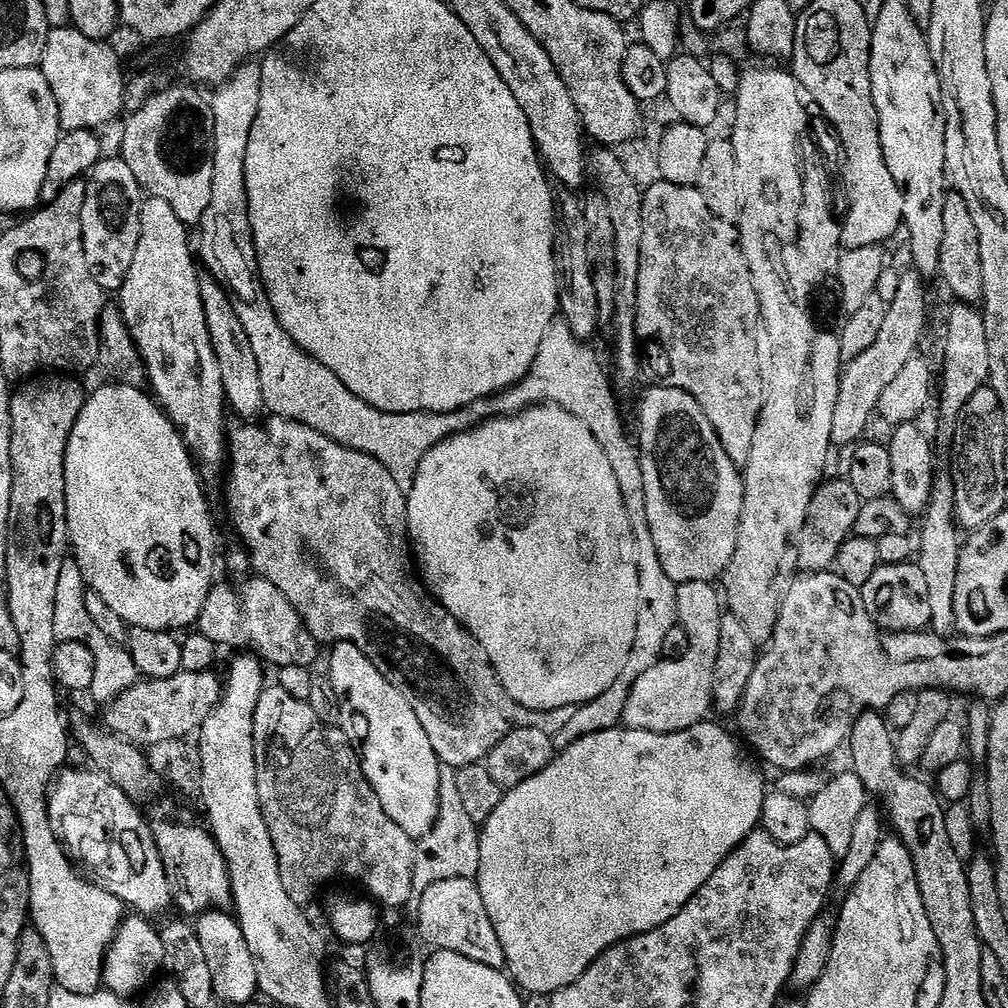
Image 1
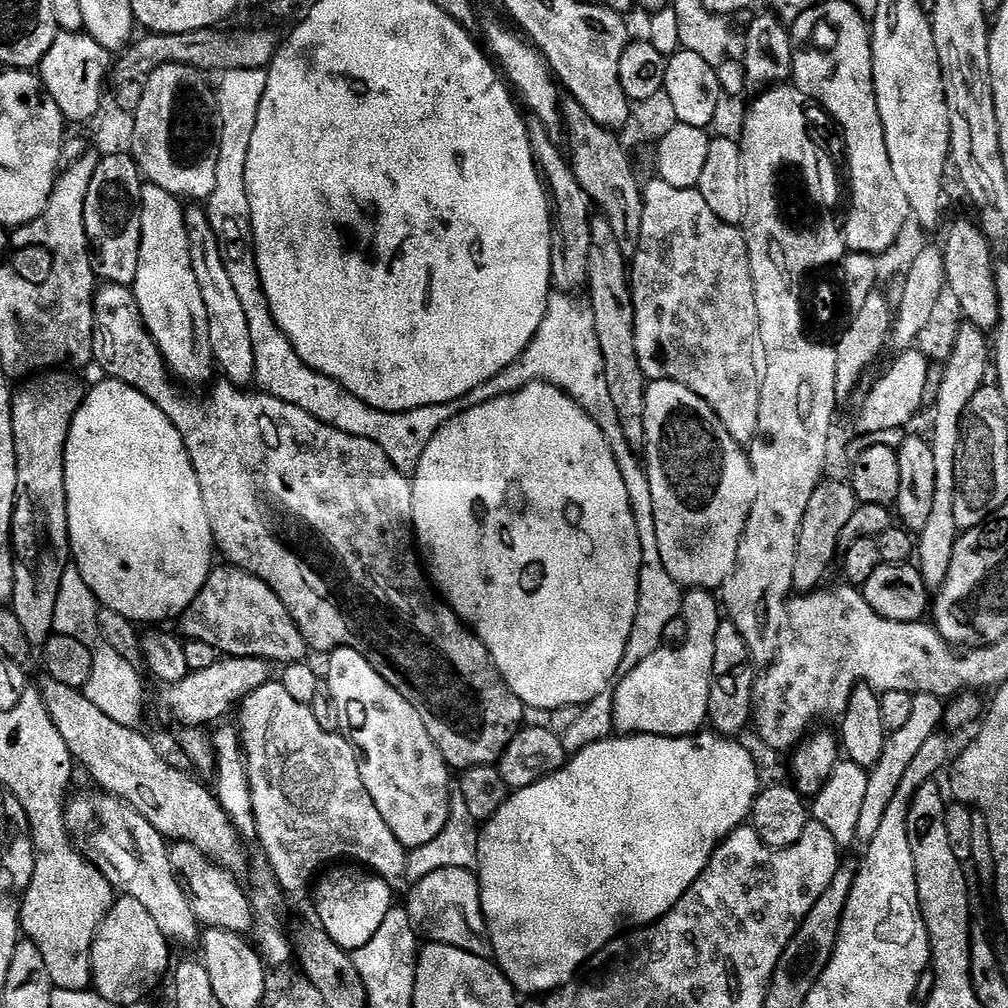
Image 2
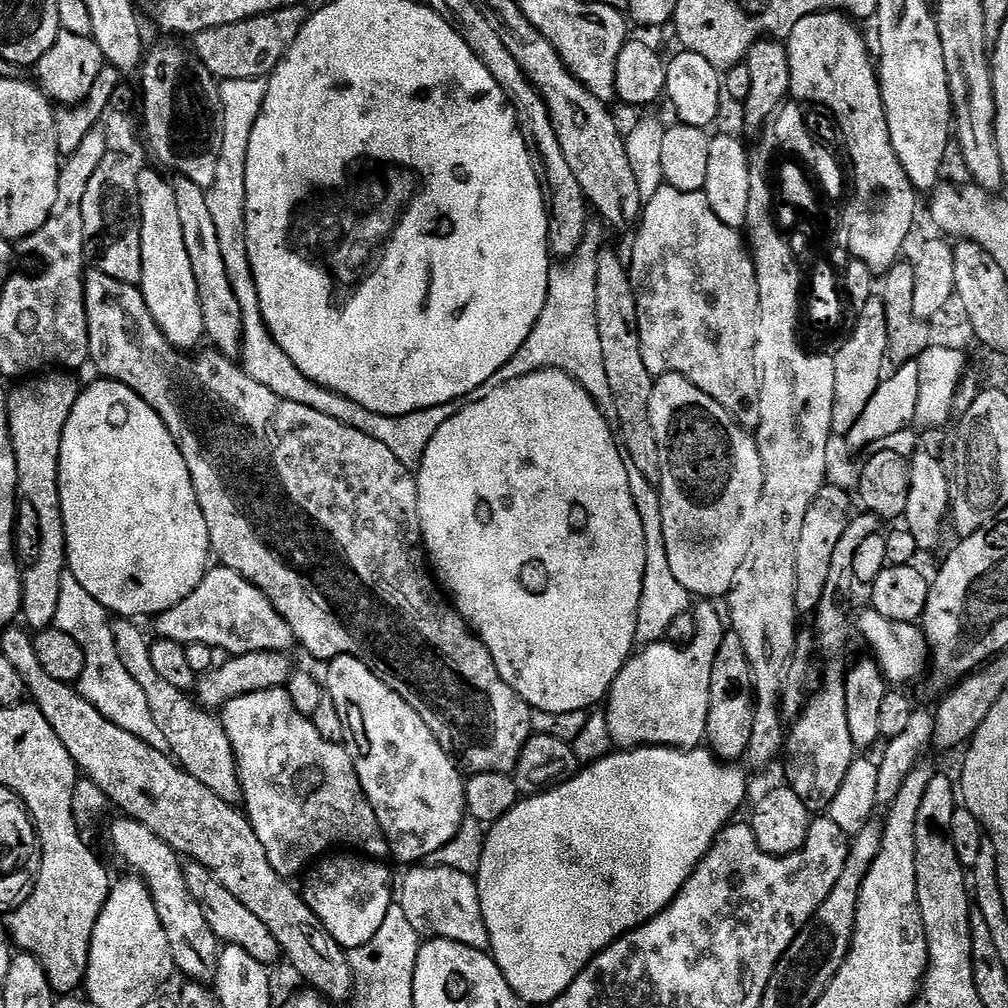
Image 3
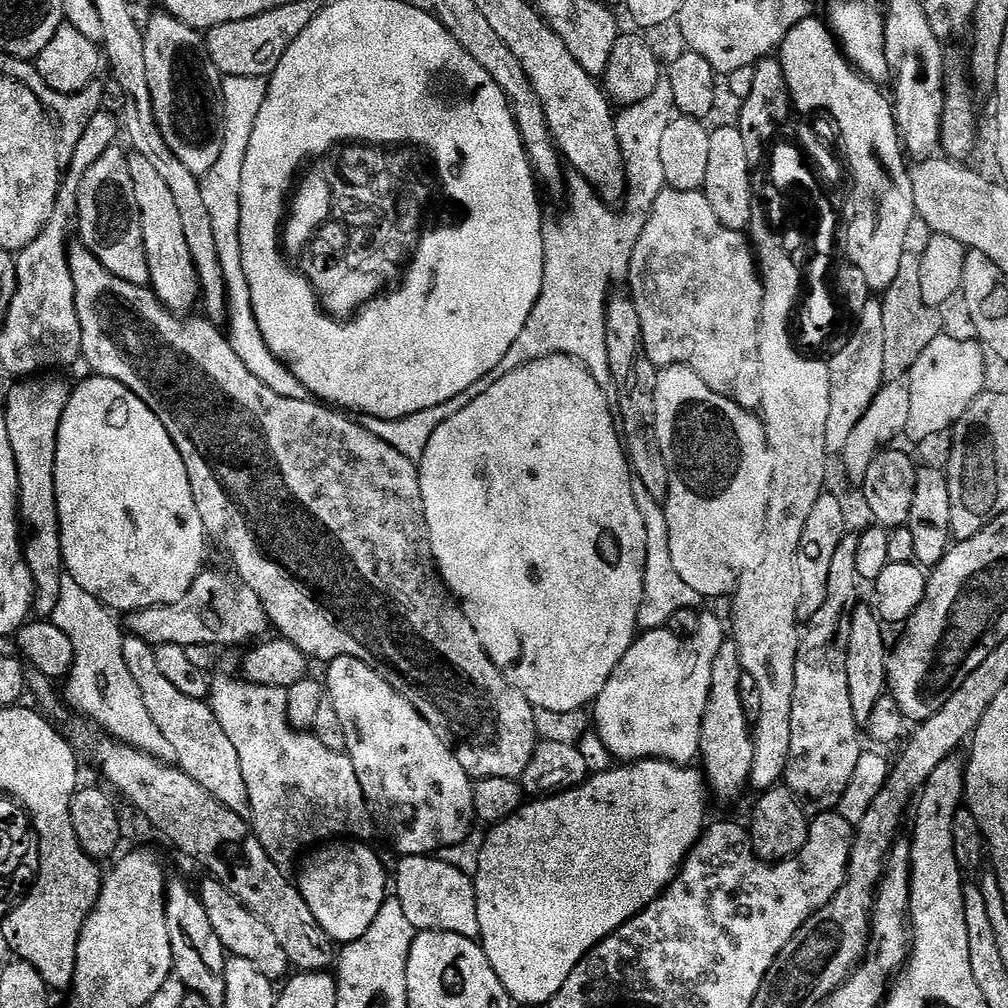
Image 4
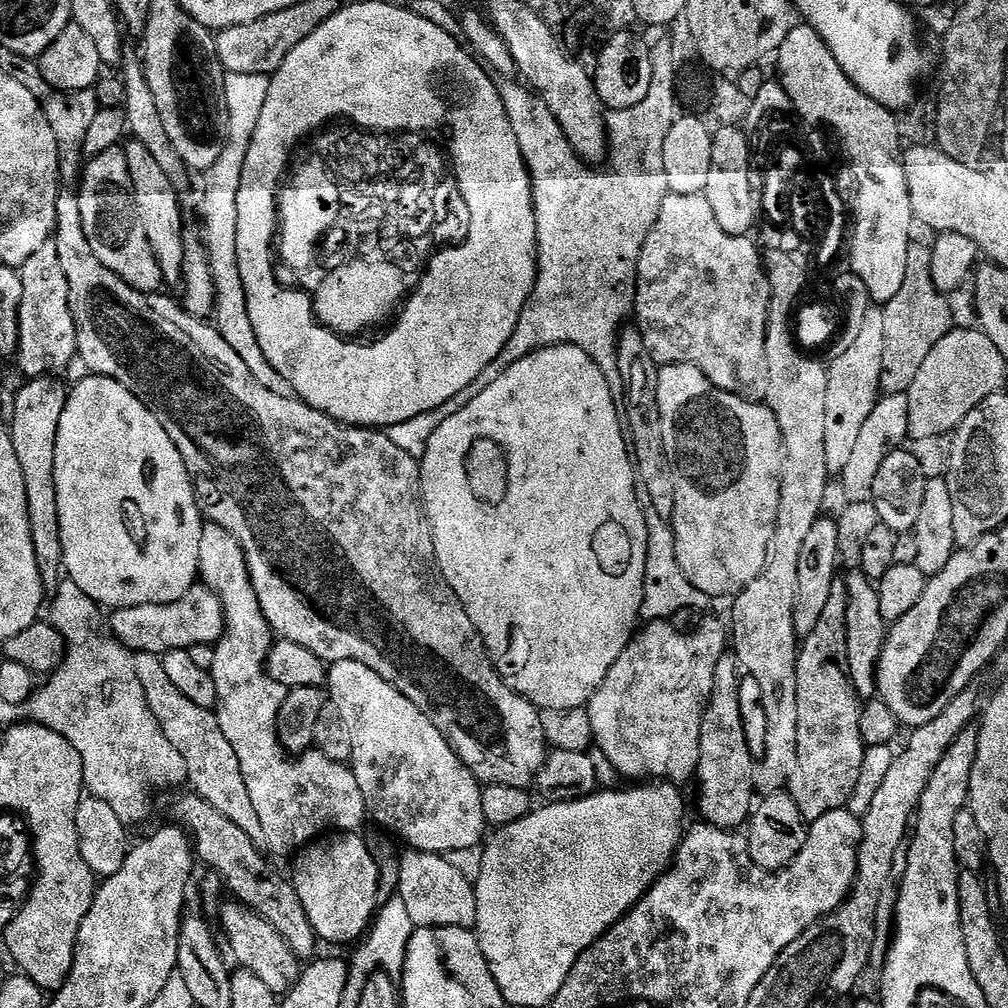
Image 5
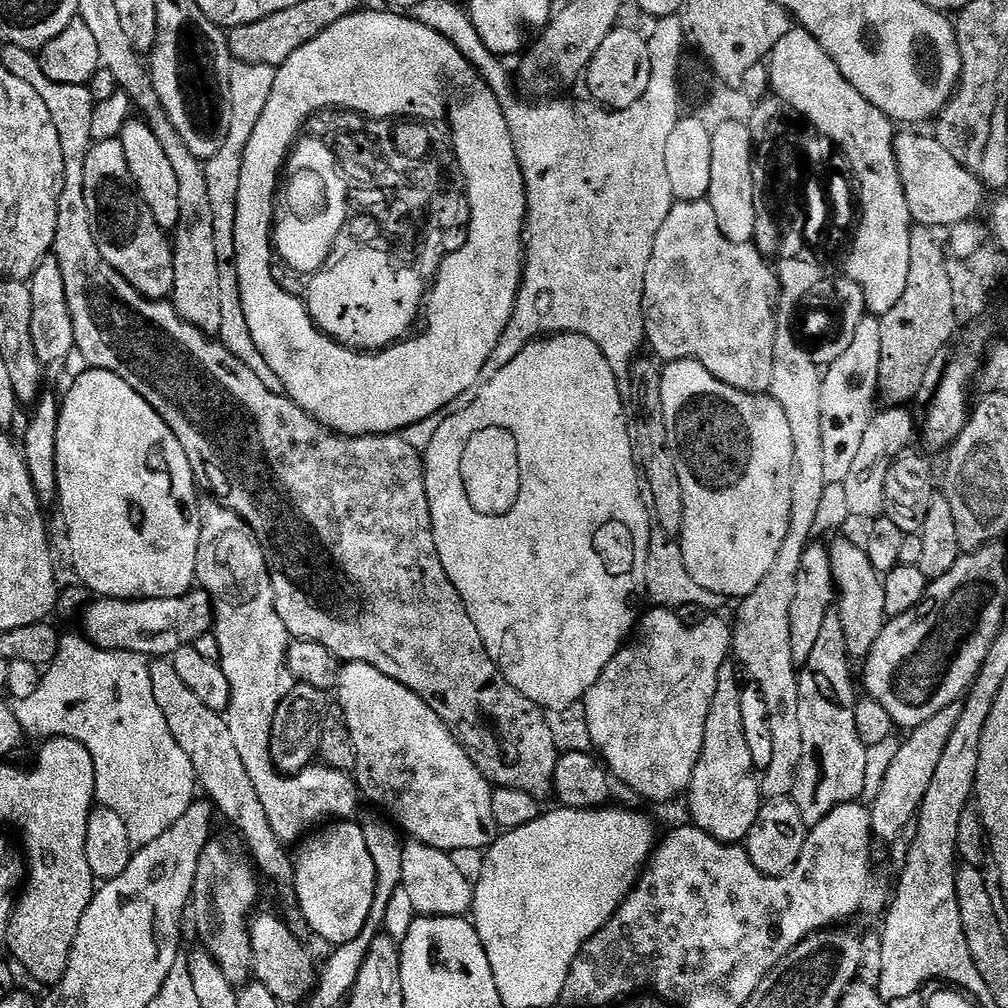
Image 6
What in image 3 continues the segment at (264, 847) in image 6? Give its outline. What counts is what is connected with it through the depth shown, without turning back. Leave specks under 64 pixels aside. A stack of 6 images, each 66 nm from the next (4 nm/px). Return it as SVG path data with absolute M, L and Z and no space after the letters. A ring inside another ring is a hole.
M132 618L112 620L112 633L116 636L118 658L122 658L122 666L126 666L130 678L134 678L134 682L138 682L138 686L142 686L142 694L146 694L146 702L150 705L150 714L154 714L154 722L158 722L158 730L162 730L162 734L166 734L168 752L174 757L176 764L202 782L202 786L206 786L206 790L214 790L214 794L218 794L218 798L222 798L228 804L239 805L242 800L240 771L236 769L236 755L223 723L217 717L215 720L212 717L215 715L209 709L201 708L189 693L179 692L174 686L170 686L170 682L164 681L154 670L154 666L150 662L152 645L149 637L144 637L143 630L136 624L139 623Z

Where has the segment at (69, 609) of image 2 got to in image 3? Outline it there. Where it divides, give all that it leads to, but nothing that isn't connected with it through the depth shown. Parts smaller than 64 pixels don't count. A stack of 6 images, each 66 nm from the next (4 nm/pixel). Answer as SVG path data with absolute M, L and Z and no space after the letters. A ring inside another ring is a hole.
M65 571L62 578L62 591L58 593L58 614L54 627L70 634L78 646L86 654L86 666L78 681L78 690L98 714L110 718L114 726L122 726L122 730L136 735L142 742L148 743L154 750L168 752L166 734L158 730L158 722L154 722L154 714L150 714L150 705L146 702L146 694L142 694L142 686L130 678L126 666L122 666L122 658L118 658L116 636L112 633L112 620L107 608L103 608L91 596L86 594L82 582L74 578L74 574Z

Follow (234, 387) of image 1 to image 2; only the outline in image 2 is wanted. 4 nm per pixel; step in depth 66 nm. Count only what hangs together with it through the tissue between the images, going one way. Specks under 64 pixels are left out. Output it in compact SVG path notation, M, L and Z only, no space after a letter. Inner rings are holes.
M192 206L184 213L188 241L190 242L190 266L194 266L194 278L198 278L198 290L202 290L202 302L206 302L206 322L210 326L210 350L215 367L225 381L237 386L248 386L255 381L254 342L250 342L250 326L246 326L246 313L242 310L242 302L234 285L230 283L230 274L226 274L226 266L220 254L220 236L210 226L207 211L200 206Z

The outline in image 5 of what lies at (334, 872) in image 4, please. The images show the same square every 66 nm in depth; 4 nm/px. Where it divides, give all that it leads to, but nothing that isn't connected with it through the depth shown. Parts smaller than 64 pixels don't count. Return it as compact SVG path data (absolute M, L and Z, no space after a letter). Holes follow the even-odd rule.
M354 832L328 834L308 845L295 857L296 893L310 918L316 925L316 935L321 941L329 940L332 944L348 944L359 941L367 933L377 911L380 896L380 868L363 840L363 835Z

